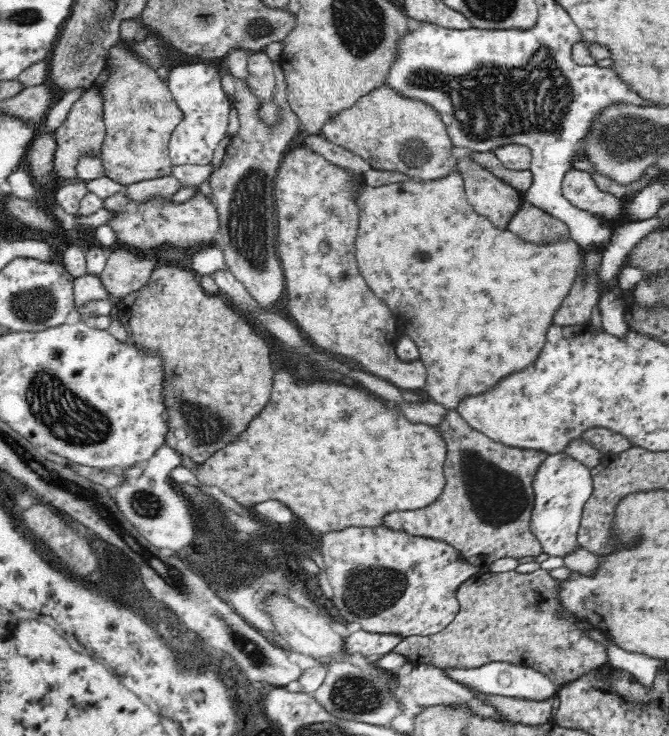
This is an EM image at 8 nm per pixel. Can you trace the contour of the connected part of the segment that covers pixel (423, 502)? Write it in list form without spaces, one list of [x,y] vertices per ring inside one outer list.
[[[278,362],[274,366],[270,402],[266,404],[262,414],[252,421],[249,429],[242,434],[242,438],[238,442],[226,446],[224,450],[214,454],[208,462],[197,466],[200,467],[200,470],[195,469],[195,472],[200,477],[200,481],[204,479],[206,486],[218,486],[247,509],[259,502],[276,500],[292,512],[298,512],[295,516],[300,516],[307,527],[318,530],[320,535],[338,532],[345,527],[386,527],[385,518],[390,514],[426,509],[444,494],[446,484],[448,484],[444,468],[446,458],[448,458],[448,443],[446,443],[446,435],[440,425],[414,421],[402,411],[402,406],[387,403],[364,388],[362,390],[351,388],[328,377],[301,378],[300,376],[302,374],[298,372],[296,363],[282,364],[282,362]]]

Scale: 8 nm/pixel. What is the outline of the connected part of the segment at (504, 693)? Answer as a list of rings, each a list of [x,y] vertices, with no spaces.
[[[493,663],[482,666],[478,670],[450,670],[446,672],[454,680],[467,684],[483,696],[511,698],[520,702],[548,702],[558,697],[559,690],[546,674],[530,667],[518,666],[511,663]]]

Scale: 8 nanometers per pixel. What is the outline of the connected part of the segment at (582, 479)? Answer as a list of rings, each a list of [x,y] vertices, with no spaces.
[[[563,452],[549,455],[548,460],[538,468],[533,489],[535,504],[529,524],[530,534],[540,541],[550,558],[566,560],[570,556],[576,556],[580,552],[578,534],[582,516],[594,492],[591,470]]]

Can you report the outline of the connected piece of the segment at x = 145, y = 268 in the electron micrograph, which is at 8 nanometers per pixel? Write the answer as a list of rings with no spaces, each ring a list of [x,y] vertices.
[[[116,244],[100,277],[110,293],[124,298],[142,288],[158,268],[160,264],[156,256],[148,256],[126,244]]]

